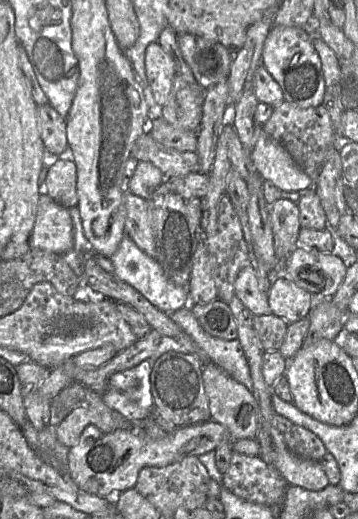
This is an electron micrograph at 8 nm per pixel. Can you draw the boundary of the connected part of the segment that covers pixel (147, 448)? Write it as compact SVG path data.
M213 421L179 427L159 439L151 439L134 429L117 429L103 433L94 425L83 430L79 442L69 448L67 471L69 478L83 491L112 499L134 488L144 467L165 467L188 456L199 456L215 449L224 440L232 440L227 429Z

